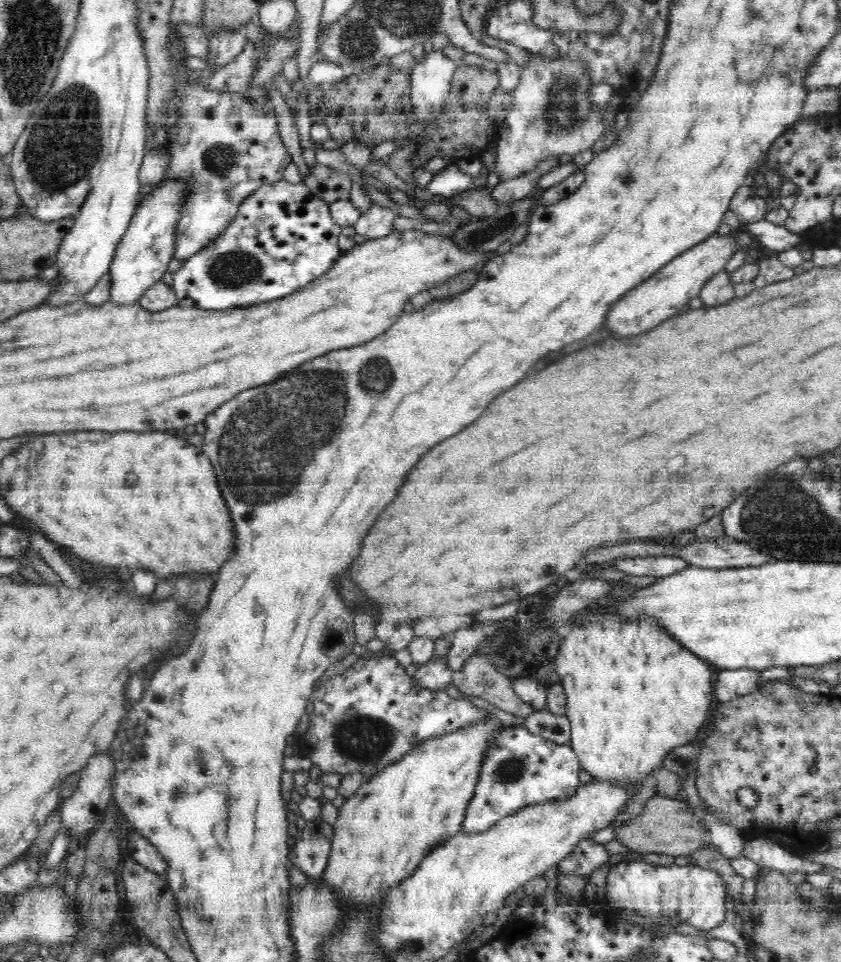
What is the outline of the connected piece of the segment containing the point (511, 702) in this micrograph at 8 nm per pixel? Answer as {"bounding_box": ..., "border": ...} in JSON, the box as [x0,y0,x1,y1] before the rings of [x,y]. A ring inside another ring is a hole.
{"bounding_box":[452,654,535,719],"border":[[[482,654],[470,656],[462,668],[453,672],[452,684],[464,695],[484,698],[484,700],[488,700],[488,702],[510,715],[513,714],[516,715],[516,717],[526,719],[528,716],[535,714],[533,706],[524,704],[524,700],[522,700],[513,689],[510,678],[496,671],[496,668],[490,663],[490,660],[488,660],[488,656],[482,656]]]}

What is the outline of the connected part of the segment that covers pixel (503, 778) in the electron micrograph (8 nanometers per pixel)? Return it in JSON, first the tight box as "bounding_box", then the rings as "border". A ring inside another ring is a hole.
{"bounding_box":[463,726,580,833],"border":[[[524,726],[504,728],[496,740],[496,748],[488,752],[475,793],[469,802],[463,822],[464,833],[484,832],[494,826],[501,818],[510,816],[528,805],[549,800],[574,798],[580,786],[580,759],[573,752],[570,744],[556,744],[530,733]]]}

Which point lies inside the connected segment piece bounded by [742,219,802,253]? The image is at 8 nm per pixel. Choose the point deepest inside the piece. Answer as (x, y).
(776, 237)

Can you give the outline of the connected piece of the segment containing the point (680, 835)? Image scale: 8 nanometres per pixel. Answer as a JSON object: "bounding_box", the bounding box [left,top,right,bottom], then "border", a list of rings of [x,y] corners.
{"bounding_box":[614,797,706,856],"border":[[[654,797],[646,801],[637,817],[615,826],[614,838],[630,851],[643,854],[667,854],[668,856],[690,856],[702,848],[702,834],[706,828],[694,818],[688,803],[676,798]]]}

